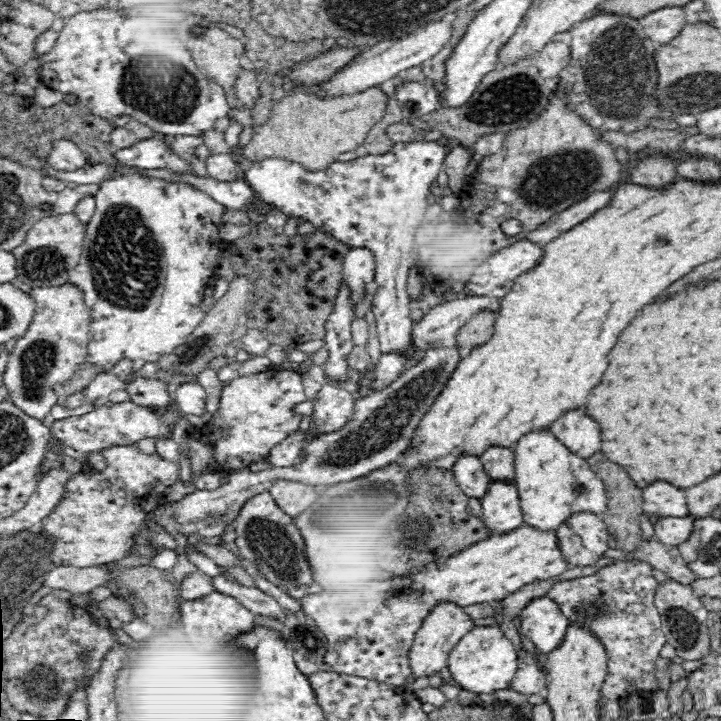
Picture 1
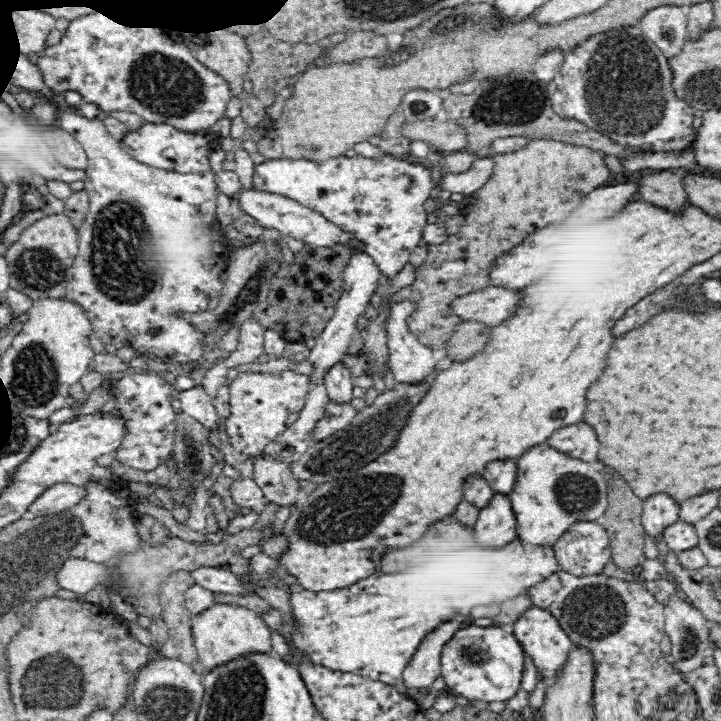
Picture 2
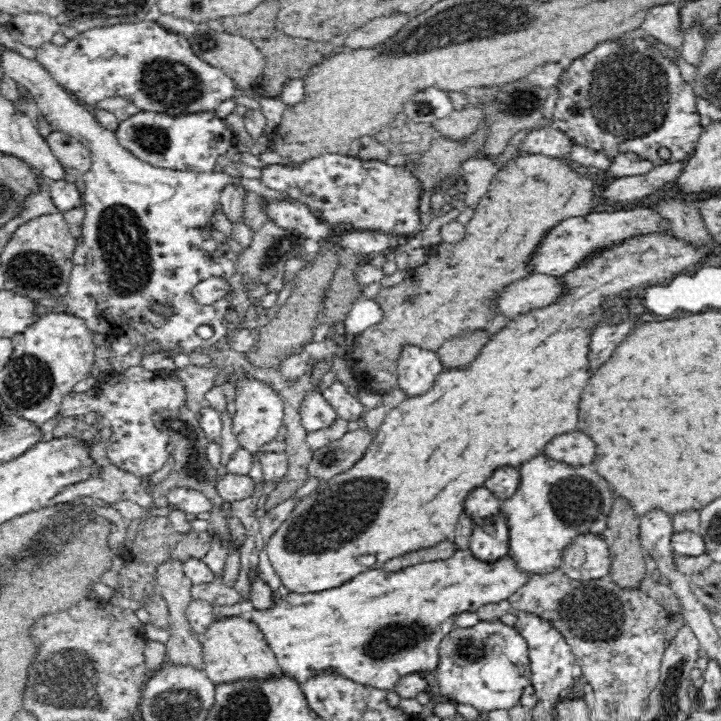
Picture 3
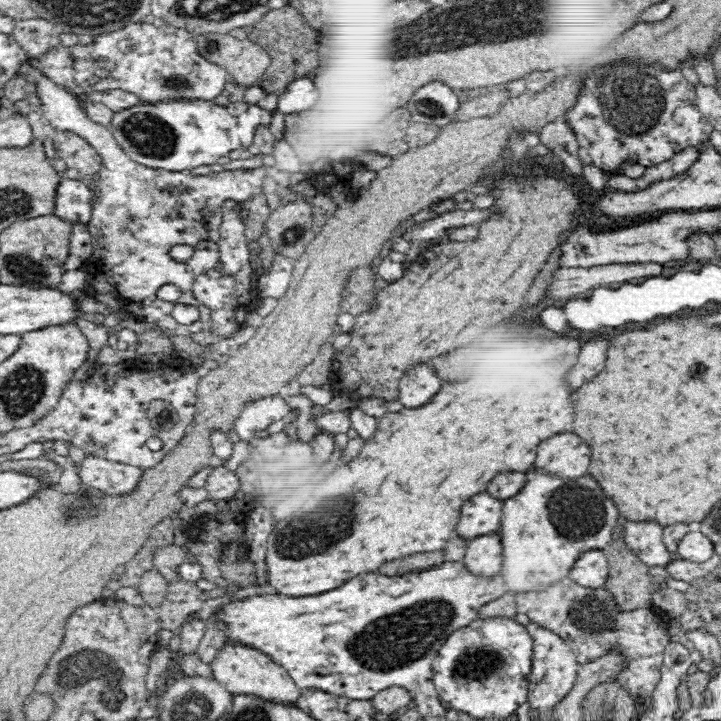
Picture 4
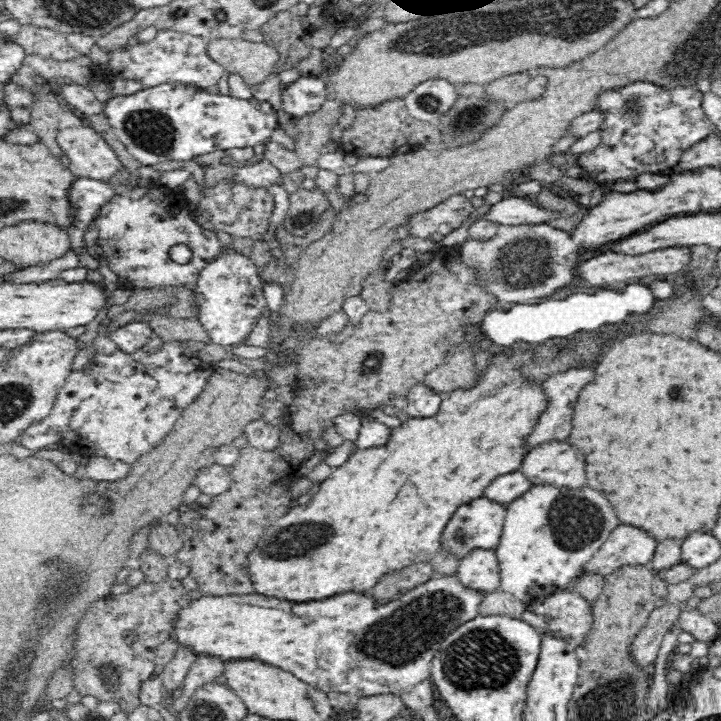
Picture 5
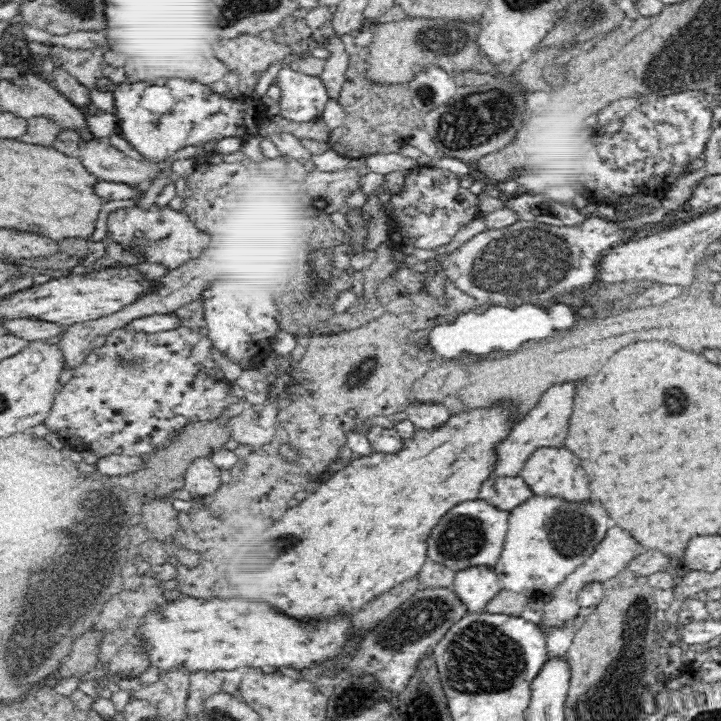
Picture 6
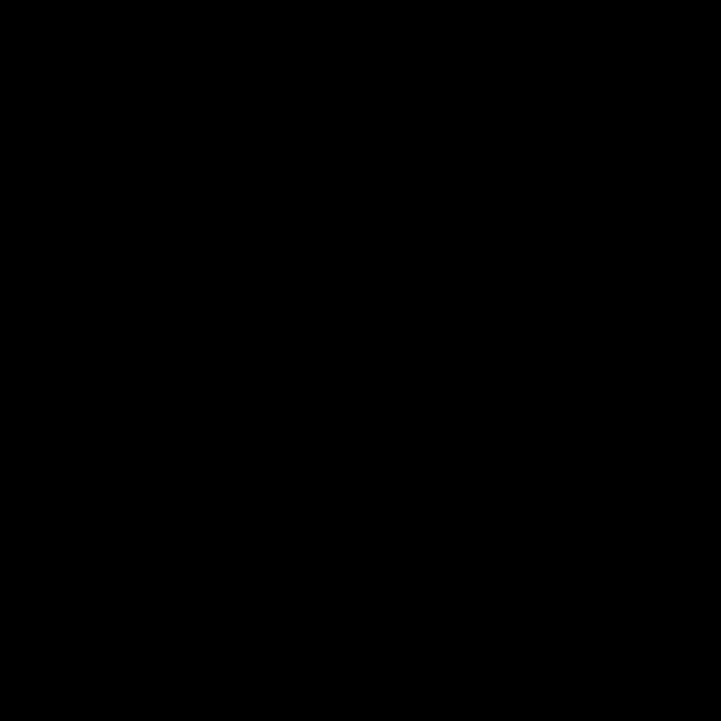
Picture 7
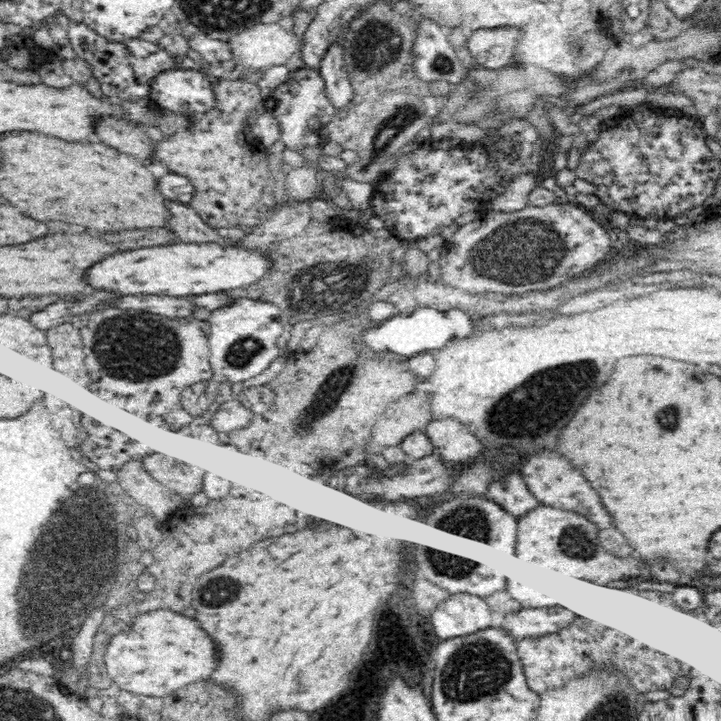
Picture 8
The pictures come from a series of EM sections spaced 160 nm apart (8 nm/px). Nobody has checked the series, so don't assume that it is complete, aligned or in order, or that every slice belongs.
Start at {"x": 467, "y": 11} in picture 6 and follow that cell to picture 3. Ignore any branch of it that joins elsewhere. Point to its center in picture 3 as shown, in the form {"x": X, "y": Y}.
{"x": 375, "y": 32}

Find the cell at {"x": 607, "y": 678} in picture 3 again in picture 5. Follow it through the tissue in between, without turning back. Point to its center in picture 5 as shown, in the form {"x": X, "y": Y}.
{"x": 568, "y": 614}

